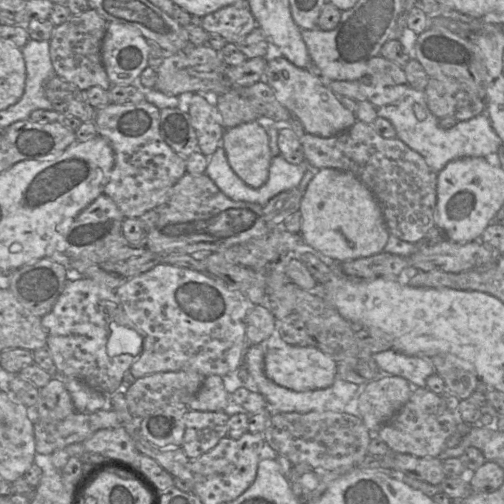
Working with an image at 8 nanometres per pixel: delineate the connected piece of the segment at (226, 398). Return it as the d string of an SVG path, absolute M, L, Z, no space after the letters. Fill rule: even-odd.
M210 375L191 399L187 407L193 411L219 412L225 411L230 406L230 394L225 388L223 378Z

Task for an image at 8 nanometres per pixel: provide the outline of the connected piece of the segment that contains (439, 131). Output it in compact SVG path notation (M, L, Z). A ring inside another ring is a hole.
M410 87L398 101L376 109L378 117L385 118L392 123L397 138L419 153L436 173L441 171L449 162L457 159L485 158L490 154L497 154L502 145L502 140L494 131L487 113L482 113L466 121L460 121L452 128L443 129L439 125L439 118L432 113L429 113L423 120L418 119L416 112L421 106L427 107L424 92Z

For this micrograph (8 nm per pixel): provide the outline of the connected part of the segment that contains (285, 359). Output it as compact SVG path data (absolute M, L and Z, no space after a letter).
M276 332L273 336L273 344L264 345L264 372L267 378L273 381L275 384L282 386L286 389L303 392L310 390L318 390L328 388L336 380L336 362L317 349L316 347L300 347L291 346L284 343L280 338L276 336Z

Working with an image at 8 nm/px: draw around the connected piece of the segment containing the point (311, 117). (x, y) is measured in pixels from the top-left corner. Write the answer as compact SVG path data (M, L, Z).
M282 56L267 62L261 81L272 88L276 99L301 122L306 133L332 137L348 130L357 121L356 115L338 101L315 69L311 72L299 68Z

